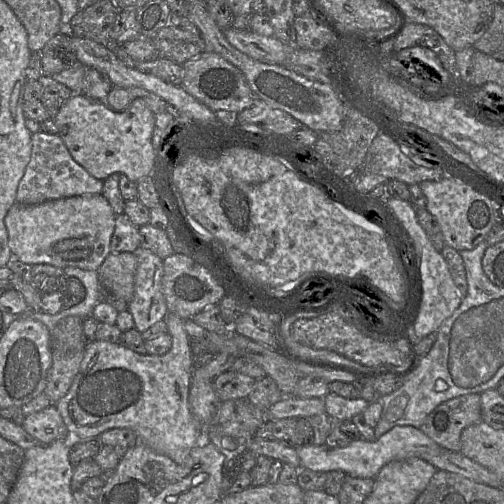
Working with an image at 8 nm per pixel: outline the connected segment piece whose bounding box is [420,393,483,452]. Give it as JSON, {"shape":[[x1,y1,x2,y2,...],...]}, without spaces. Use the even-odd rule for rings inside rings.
{"shape":[[470,393,451,398,439,404,425,418,420,429,441,447,460,452,462,431,466,427,480,421,483,421,481,415,481,396,478,393]]}

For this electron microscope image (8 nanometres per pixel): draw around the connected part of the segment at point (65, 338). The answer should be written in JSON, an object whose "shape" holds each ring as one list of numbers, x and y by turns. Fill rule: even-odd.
{"shape":[[67,316,51,330,52,364,44,392,52,404,67,394,79,372,86,350,83,321,78,316]]}

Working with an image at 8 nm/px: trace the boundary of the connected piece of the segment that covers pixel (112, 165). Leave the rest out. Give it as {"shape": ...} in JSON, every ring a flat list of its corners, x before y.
{"shape":[[74,93,54,121,72,158,96,179,104,181,111,174,120,173,138,182,150,175,156,157,152,144,155,114,142,99,136,99,124,111,115,111,100,100]]}

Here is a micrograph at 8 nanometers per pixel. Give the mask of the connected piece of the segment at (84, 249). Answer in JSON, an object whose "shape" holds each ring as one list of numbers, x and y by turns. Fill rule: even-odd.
{"shape":[[84,194,37,205,15,203,4,223,14,259,30,265,50,264,59,268,78,267,97,271,111,253,115,213,102,194]]}

